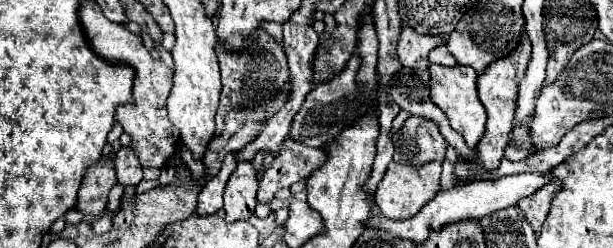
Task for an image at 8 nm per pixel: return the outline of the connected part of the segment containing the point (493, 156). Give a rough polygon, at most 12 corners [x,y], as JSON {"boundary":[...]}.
{"boundary":[[526,28],[518,46],[478,76],[488,112],[478,164],[458,162],[456,176],[474,180],[496,170],[508,146],[518,84],[530,62]]}

